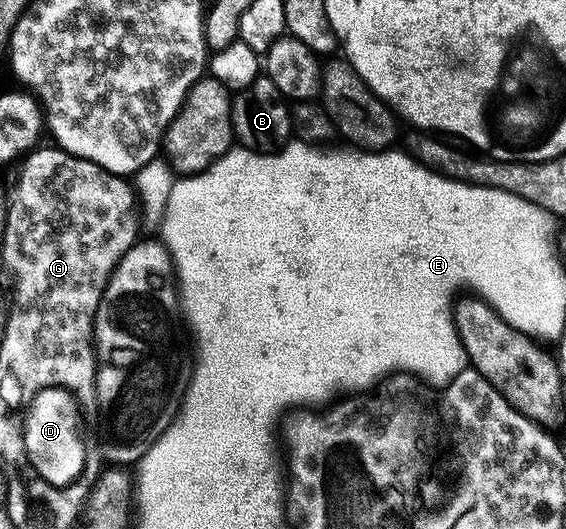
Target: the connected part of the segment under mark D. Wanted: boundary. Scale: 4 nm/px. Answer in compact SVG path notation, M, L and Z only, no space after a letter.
M43 388L24 415L25 459L32 464L35 475L51 486L64 487L73 483L87 467L86 450L78 430L79 404L67 388Z

